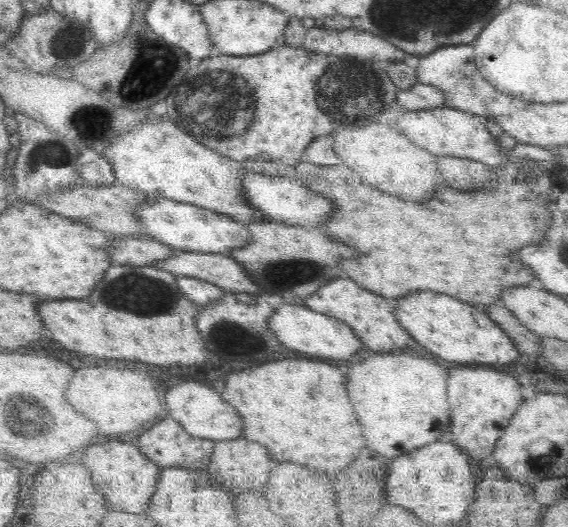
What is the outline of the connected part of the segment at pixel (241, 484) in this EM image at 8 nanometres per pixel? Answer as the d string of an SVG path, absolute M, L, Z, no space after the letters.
M232 439L232 441L215 442L214 451L210 459L205 462L205 468L220 487L226 491L242 493L260 489L266 483L266 477L272 469L274 461L268 455L266 447L252 443L248 439Z

